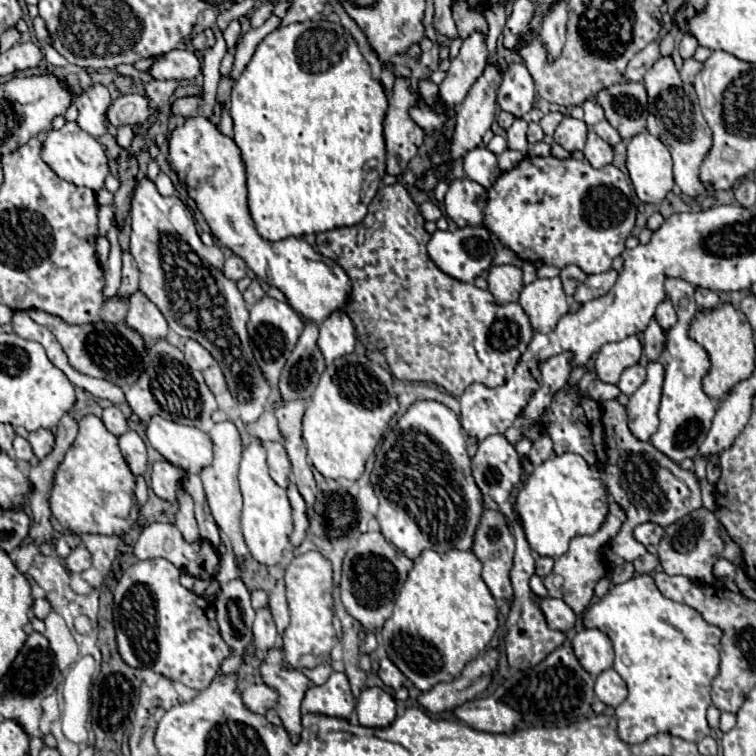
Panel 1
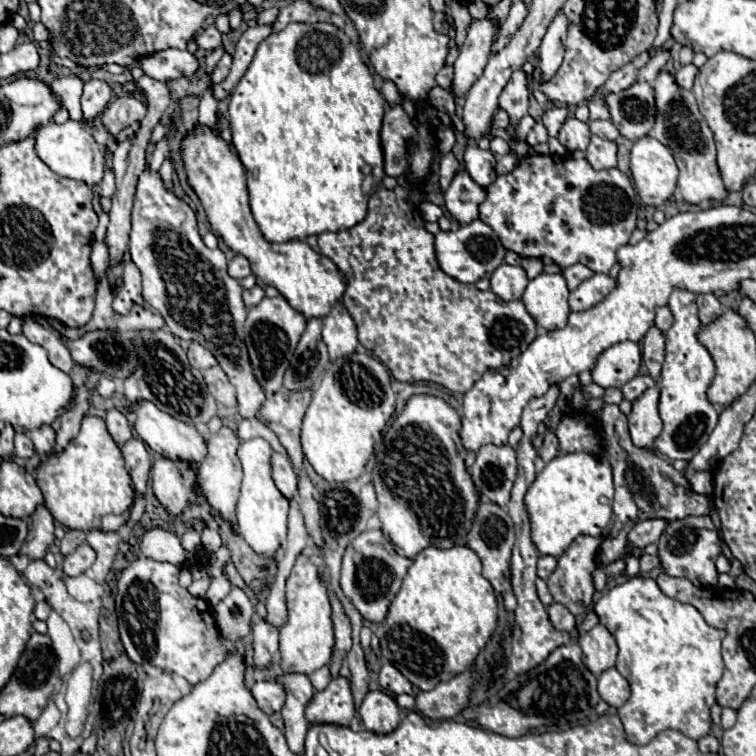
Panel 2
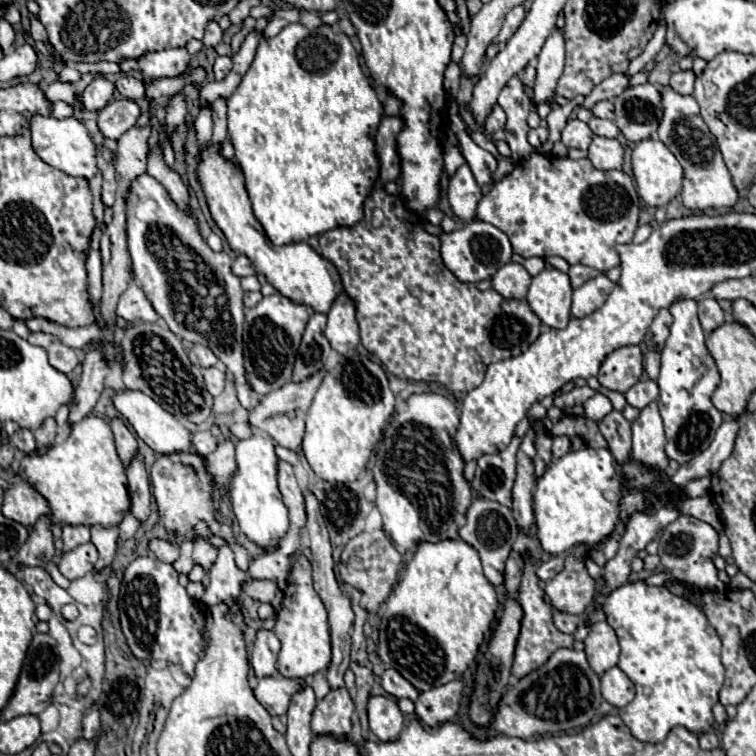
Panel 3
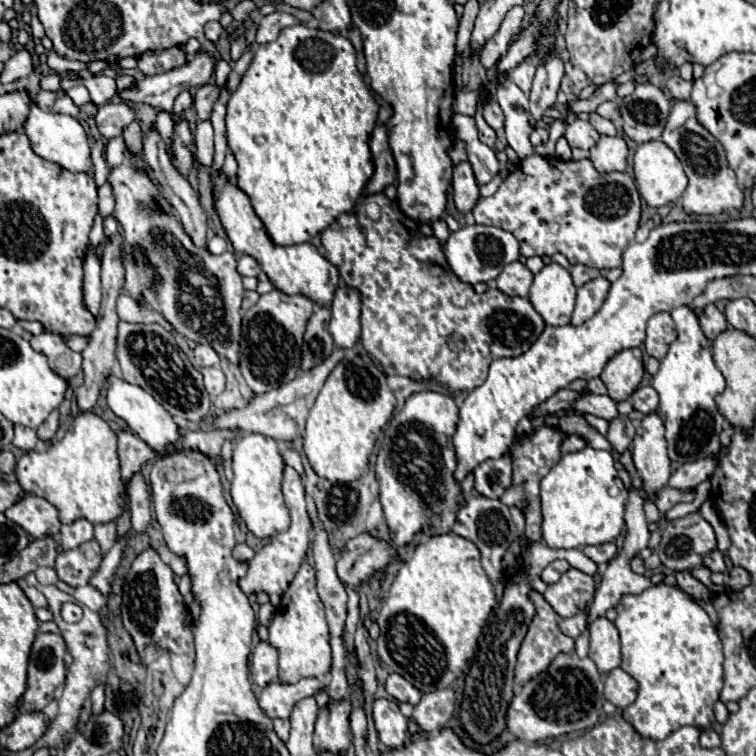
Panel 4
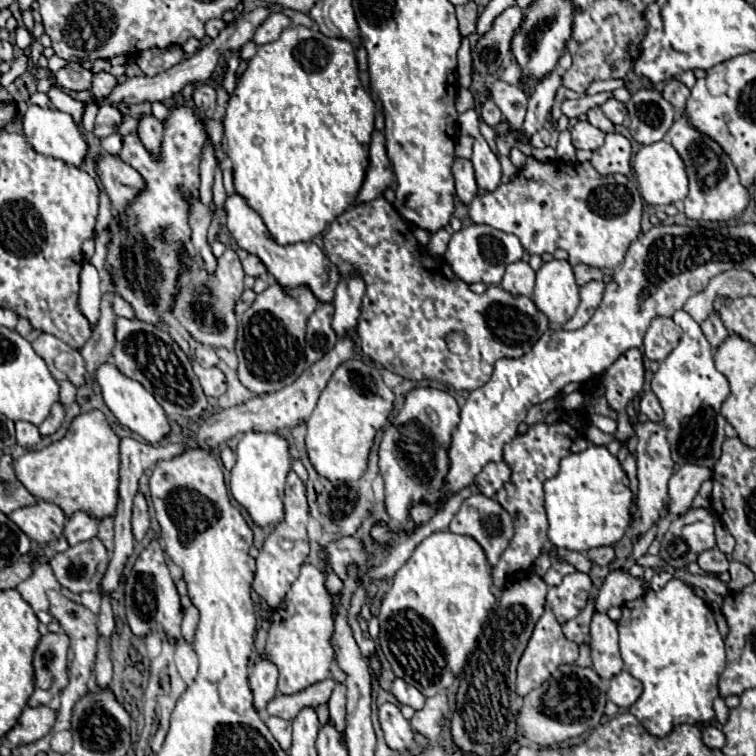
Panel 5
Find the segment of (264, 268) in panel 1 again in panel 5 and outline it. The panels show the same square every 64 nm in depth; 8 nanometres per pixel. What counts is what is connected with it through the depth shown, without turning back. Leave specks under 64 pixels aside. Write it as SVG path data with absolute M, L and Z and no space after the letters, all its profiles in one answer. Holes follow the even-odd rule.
M234 194L228 196L226 200L226 228L232 234L232 238L238 242L240 248L244 248L250 254L260 256L260 260L266 264L268 272L274 274L274 278L284 286L284 288L296 288L300 284L306 284L320 302L332 302L334 298L334 288L340 280L338 268L328 260L326 254L314 244L314 242L296 242L288 246L280 246L274 242L270 236L268 228L264 226L260 214L256 214L242 196Z

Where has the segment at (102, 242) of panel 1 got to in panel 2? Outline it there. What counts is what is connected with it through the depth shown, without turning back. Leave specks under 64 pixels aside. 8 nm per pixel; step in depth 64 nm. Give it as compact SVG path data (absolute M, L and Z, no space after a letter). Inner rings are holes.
M96 240L92 244L92 256L90 256L90 262L92 262L92 272L94 272L94 278L96 282L100 282L104 278L104 272L106 272L106 246L102 244L102 240Z

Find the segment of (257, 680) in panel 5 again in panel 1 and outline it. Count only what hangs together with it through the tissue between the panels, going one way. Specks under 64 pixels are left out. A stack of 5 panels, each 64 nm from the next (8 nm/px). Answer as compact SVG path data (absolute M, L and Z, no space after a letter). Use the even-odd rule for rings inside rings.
M262 608L256 612L254 620L254 648L258 654L266 654L268 650L276 648L276 642L278 642L278 632L270 616L270 610Z

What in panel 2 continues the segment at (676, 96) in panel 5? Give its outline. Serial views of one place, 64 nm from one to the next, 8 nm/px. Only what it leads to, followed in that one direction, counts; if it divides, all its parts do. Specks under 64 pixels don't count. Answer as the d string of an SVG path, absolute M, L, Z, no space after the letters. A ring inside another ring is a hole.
M688 64L688 66L682 66L676 74L674 74L674 80L680 88L684 90L690 90L692 88L692 82L694 82L694 76L696 76L698 68L694 64Z

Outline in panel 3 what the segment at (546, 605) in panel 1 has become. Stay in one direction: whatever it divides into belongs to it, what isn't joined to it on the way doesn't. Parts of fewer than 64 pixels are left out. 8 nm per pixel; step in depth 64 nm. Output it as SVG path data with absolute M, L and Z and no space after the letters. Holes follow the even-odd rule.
M554 610L554 624L560 632L566 632L566 634L574 634L576 628L578 628L578 622L580 618L578 616L572 616L572 614L564 614L564 612L558 612Z

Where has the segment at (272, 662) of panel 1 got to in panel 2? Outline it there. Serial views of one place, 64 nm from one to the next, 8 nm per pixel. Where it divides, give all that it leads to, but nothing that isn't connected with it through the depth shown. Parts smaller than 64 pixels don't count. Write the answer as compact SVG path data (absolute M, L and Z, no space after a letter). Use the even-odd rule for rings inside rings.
M284 674L278 678L278 682L284 682L286 688L286 704L282 710L282 718L286 724L286 742L294 754L302 754L308 734L306 706L314 696L314 688L304 674Z

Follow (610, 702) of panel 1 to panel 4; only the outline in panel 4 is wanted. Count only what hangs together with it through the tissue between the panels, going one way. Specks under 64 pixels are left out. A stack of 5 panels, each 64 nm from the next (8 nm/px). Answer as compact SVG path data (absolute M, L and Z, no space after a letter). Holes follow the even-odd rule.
M622 668L612 670L604 682L604 696L618 708L628 708L638 694L638 682Z

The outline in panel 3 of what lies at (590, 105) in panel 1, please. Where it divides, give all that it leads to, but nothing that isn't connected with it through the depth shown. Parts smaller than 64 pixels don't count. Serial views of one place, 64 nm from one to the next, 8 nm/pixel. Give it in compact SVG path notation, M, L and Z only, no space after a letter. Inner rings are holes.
M604 100L604 102L598 102L594 108L592 108L592 114L598 116L598 118L608 118L608 120L616 120L616 114L614 114L614 104L610 100Z

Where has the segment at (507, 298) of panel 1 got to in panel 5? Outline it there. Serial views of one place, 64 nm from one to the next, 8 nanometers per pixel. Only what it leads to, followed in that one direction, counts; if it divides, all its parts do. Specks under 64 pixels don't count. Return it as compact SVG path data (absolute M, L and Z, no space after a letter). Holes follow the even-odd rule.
M518 260L506 266L502 288L516 296L530 296L534 292L534 280L536 280L536 272L532 270L532 266L524 260Z

